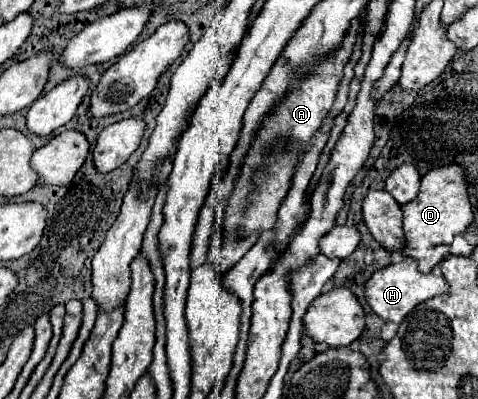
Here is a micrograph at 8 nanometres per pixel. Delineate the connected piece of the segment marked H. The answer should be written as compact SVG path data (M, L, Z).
M404 256L400 262L390 264L378 272L366 282L366 298L372 310L382 316L386 322L402 322L402 318L414 310L420 302L426 302L430 298L436 298L444 292L450 292L450 284L446 284L446 278L442 274L422 274L418 270L418 260L412 256Z

